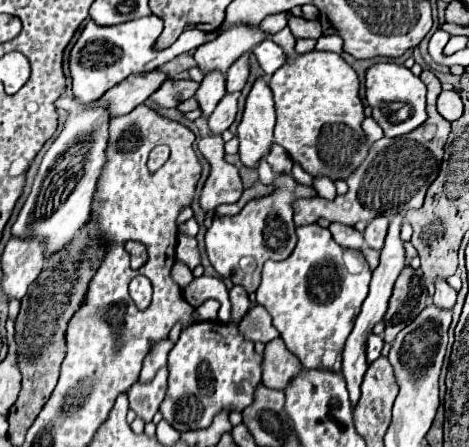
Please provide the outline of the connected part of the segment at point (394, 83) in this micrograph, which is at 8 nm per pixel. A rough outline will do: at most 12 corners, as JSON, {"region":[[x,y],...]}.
{"region":[[399,64],[367,70],[367,102],[385,136],[427,120],[425,84]]}

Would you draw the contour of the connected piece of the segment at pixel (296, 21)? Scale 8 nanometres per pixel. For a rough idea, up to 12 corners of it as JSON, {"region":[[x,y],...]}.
{"region":[[289,14],[289,28],[295,38],[319,38],[317,20]]}

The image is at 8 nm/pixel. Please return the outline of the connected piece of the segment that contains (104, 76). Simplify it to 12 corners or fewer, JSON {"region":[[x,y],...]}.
{"region":[[153,14],[87,22],[69,56],[73,94],[103,96],[203,44],[187,30],[155,50]]}

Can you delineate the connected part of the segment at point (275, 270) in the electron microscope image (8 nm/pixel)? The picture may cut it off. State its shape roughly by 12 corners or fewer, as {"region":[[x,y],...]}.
{"region":[[319,224],[265,262],[257,304],[307,370],[339,372],[361,250]]}

